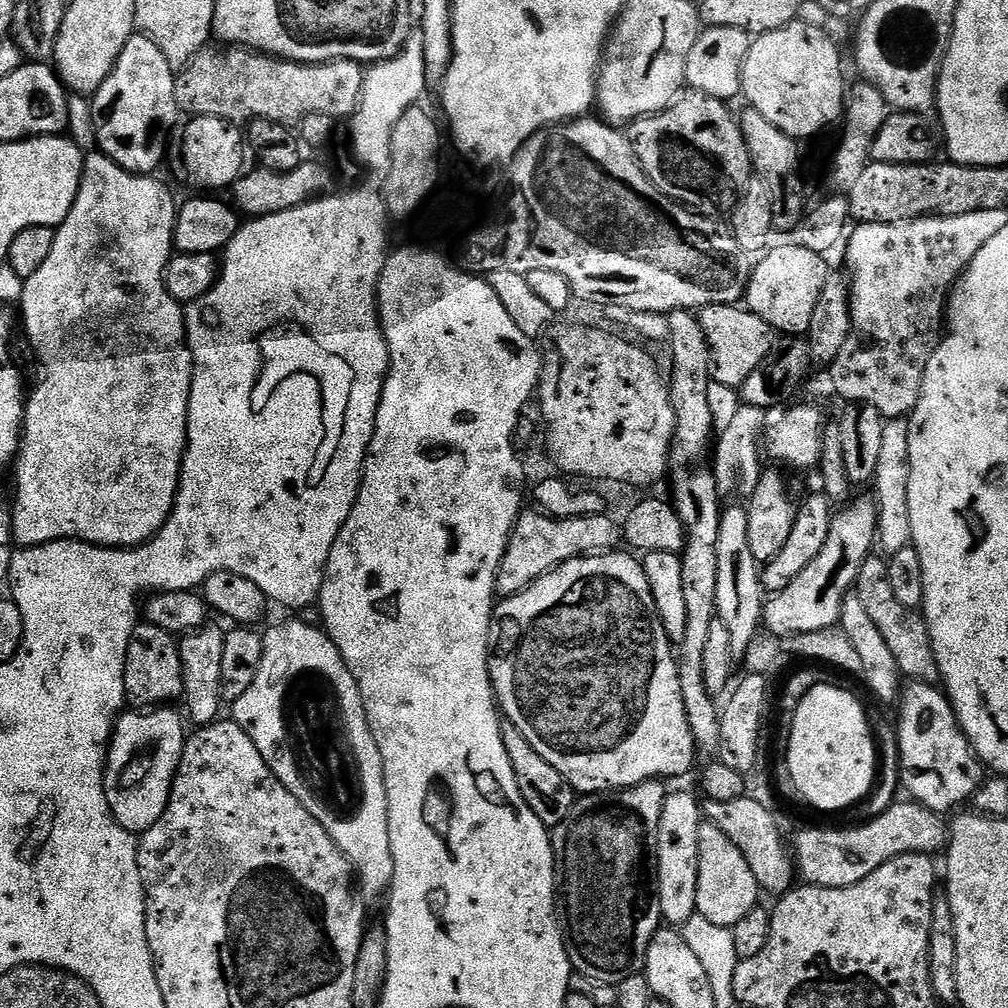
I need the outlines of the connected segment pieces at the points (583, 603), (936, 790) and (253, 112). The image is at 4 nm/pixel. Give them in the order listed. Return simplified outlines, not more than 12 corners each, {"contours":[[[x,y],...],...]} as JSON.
{"contours":[[[579,556],[495,605],[507,723],[580,794],[684,776],[643,563]],[[939,687],[901,691],[900,780],[941,814],[986,769]],[[201,48],[181,113],[292,126],[351,117],[362,68]]]}

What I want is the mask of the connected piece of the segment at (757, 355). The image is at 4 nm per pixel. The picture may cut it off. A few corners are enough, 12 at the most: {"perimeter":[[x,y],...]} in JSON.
{"perimeter":[[747,307],[699,309],[712,380],[739,390],[762,366],[774,329]]}

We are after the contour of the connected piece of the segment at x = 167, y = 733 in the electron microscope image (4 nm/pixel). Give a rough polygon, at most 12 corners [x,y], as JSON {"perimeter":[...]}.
{"perimeter":[[172,706],[125,711],[106,749],[114,818],[162,818],[182,758]]}

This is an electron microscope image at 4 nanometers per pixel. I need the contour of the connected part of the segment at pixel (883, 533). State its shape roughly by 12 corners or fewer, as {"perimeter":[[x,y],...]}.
{"perimeter":[[907,419],[885,423],[874,487],[876,538],[909,547]]}

